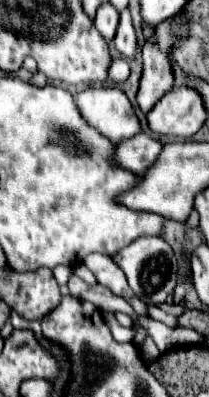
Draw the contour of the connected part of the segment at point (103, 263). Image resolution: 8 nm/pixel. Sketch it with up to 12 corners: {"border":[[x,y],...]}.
{"border":[[90,254],[84,266],[106,286],[146,316],[146,304],[132,294],[124,272],[110,256]]}

